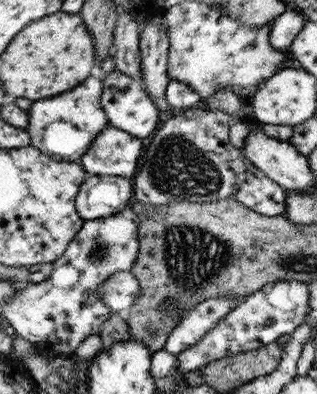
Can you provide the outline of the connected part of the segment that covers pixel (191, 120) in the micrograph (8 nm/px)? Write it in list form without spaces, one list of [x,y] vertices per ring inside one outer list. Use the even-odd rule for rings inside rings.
[[[196,107],[172,115],[148,140],[147,152],[143,154],[139,172],[133,176],[135,181],[133,201],[165,206],[169,202],[210,203],[235,197],[235,200],[261,214],[283,215],[287,210],[287,192],[229,142],[230,124],[231,118],[223,110],[204,110]]]

